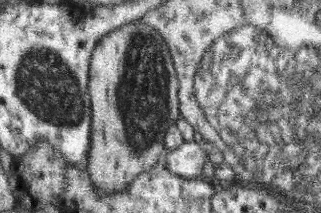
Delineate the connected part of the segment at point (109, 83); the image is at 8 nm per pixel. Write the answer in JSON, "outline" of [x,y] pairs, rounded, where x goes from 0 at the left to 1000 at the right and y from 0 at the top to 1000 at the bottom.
{"outline":[[[442,89],[408,103],[393,122],[358,131],[343,160],[318,174],[302,211],[283,286],[283,343],[277,362],[277,427],[290,474],[290,634],[283,638],[283,681],[277,709],[277,765],[271,798],[293,845],[293,873],[312,911],[349,911],[386,892],[405,854],[417,854],[442,812],[474,798],[498,751],[498,728],[511,718],[517,620],[530,592],[551,587],[551,568],[564,549],[564,507],[558,479],[558,371],[551,329],[539,296],[539,258],[530,244],[517,183],[489,160],[474,127],[445,113]]]}

